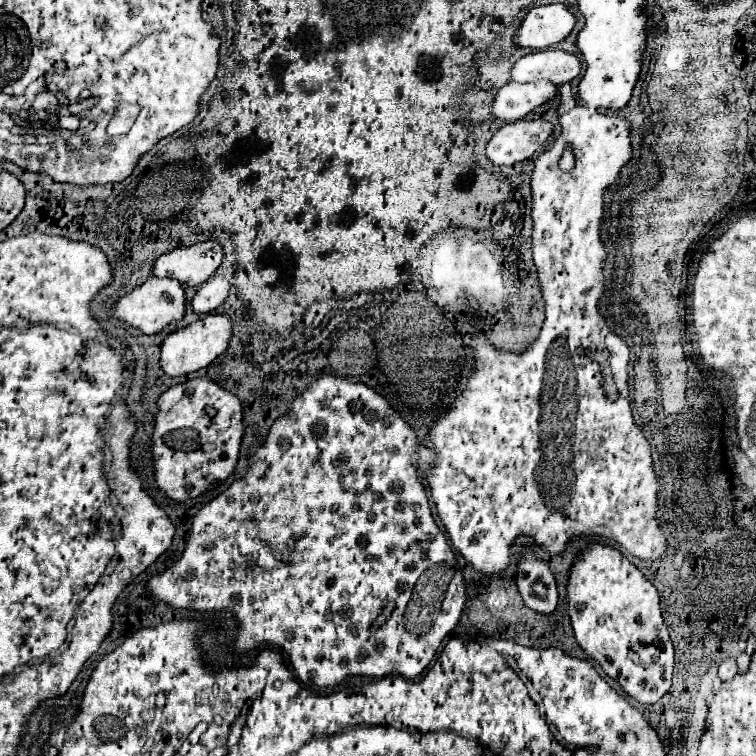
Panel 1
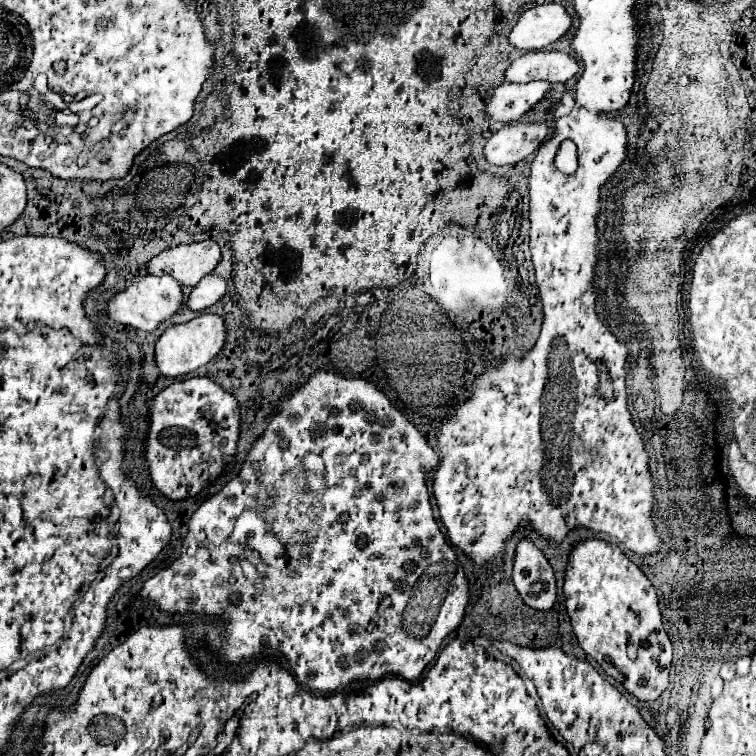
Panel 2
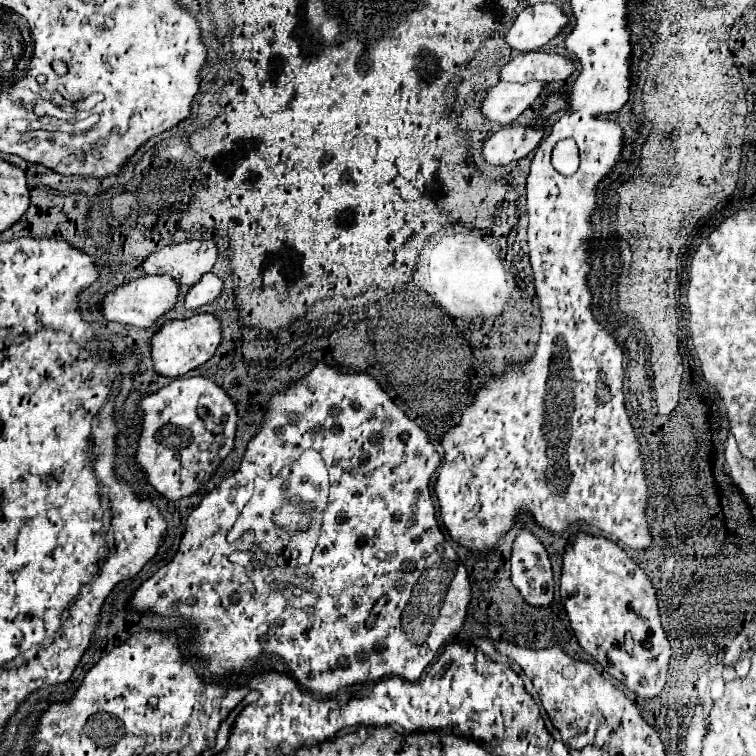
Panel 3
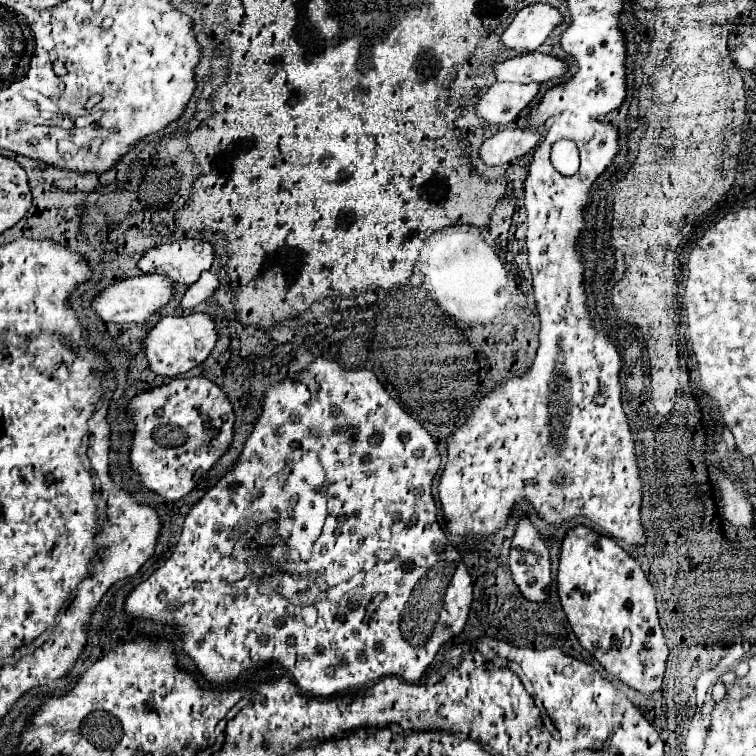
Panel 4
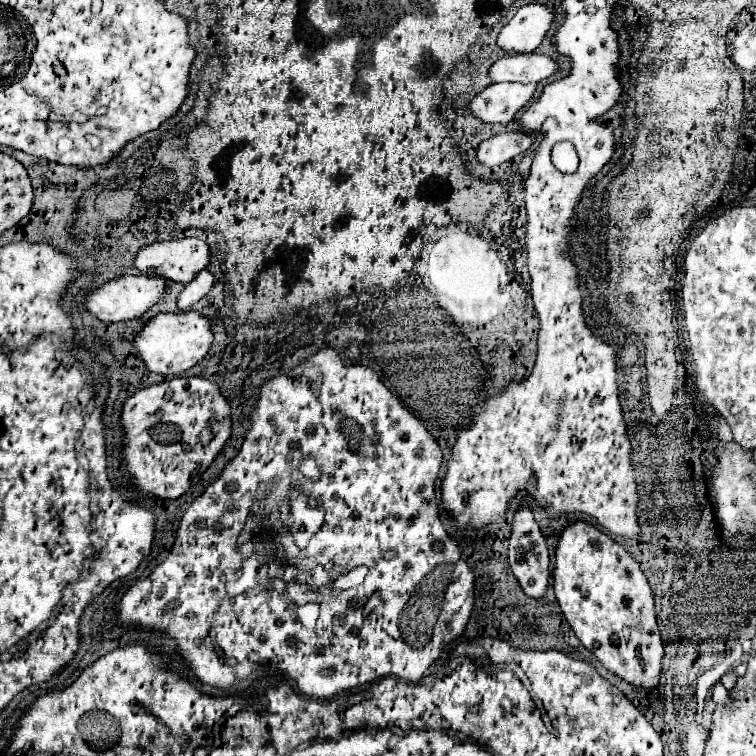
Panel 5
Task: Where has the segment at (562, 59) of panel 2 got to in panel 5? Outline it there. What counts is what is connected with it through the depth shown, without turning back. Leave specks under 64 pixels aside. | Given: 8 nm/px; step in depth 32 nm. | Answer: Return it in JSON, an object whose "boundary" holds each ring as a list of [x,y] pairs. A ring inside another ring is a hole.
{"boundary":[[[512,54],[496,60],[488,78],[492,82],[520,82],[520,84],[538,84],[552,76],[558,70],[550,56],[542,54]]]}

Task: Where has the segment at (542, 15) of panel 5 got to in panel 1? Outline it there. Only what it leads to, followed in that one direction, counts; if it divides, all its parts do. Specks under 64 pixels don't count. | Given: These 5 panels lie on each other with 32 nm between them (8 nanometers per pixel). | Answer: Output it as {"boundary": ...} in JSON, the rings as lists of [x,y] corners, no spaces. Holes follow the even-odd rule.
{"boundary":[[[548,4],[532,8],[516,28],[512,42],[528,50],[544,50],[564,40],[574,28],[576,18],[564,4]]]}

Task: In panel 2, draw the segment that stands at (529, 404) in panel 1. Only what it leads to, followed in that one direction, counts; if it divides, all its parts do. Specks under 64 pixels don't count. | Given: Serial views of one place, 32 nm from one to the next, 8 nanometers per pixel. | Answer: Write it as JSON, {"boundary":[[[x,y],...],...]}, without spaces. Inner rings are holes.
{"boundary":[[[576,102],[573,110],[570,112],[570,115],[565,115],[556,120],[556,131],[555,134],[546,142],[544,142],[541,147],[536,152],[536,158],[534,158],[534,162],[532,162],[532,172],[530,172],[530,182],[528,182],[528,194],[530,194],[530,252],[532,252],[532,264],[534,264],[534,272],[536,272],[536,284],[538,284],[538,294],[540,294],[540,300],[542,300],[542,312],[544,312],[544,322],[542,322],[542,332],[540,332],[540,338],[538,338],[538,342],[536,342],[536,346],[534,346],[534,350],[526,356],[526,358],[522,358],[522,360],[514,360],[514,358],[506,358],[506,362],[502,364],[502,366],[496,366],[496,364],[490,364],[488,368],[486,368],[486,372],[482,374],[482,378],[478,378],[476,382],[474,382],[474,392],[470,394],[470,398],[468,398],[468,402],[464,402],[462,406],[460,406],[460,410],[450,418],[450,420],[444,420],[442,422],[442,428],[438,430],[438,446],[440,446],[440,466],[432,472],[432,476],[434,476],[434,482],[432,482],[432,488],[434,488],[434,498],[436,498],[436,502],[438,502],[438,510],[440,510],[440,518],[442,518],[442,522],[444,522],[444,526],[446,526],[446,530],[448,530],[448,536],[450,536],[450,540],[452,540],[452,544],[456,544],[460,550],[464,550],[476,564],[486,564],[486,562],[490,562],[490,560],[494,560],[494,558],[500,558],[500,562],[502,562],[502,556],[504,556],[504,540],[520,526],[520,524],[532,524],[532,528],[534,530],[538,530],[540,534],[544,534],[546,538],[552,538],[554,542],[560,542],[564,536],[566,536],[566,532],[570,530],[570,528],[574,528],[574,526],[586,526],[586,528],[592,528],[592,530],[598,530],[598,532],[604,532],[604,534],[608,534],[608,536],[616,536],[616,540],[618,542],[622,542],[628,550],[632,550],[632,552],[636,552],[636,554],[652,554],[652,552],[656,552],[658,550],[658,534],[656,534],[656,530],[654,530],[654,524],[652,524],[652,520],[650,520],[650,508],[652,508],[652,480],[650,480],[650,474],[648,474],[648,458],[642,458],[644,456],[644,444],[642,444],[642,440],[640,440],[640,436],[636,434],[636,430],[634,430],[634,424],[632,424],[632,420],[630,420],[630,414],[628,414],[628,410],[626,410],[626,386],[624,386],[624,380],[626,380],[626,368],[624,368],[624,362],[626,362],[626,356],[628,356],[628,348],[624,346],[624,344],[620,344],[604,326],[602,326],[602,322],[598,320],[598,316],[596,316],[596,312],[594,312],[594,300],[596,300],[596,290],[592,288],[592,280],[594,280],[594,268],[596,268],[596,260],[598,260],[598,254],[600,254],[600,250],[596,248],[596,242],[598,242],[598,238],[596,238],[596,216],[598,216],[598,210],[600,210],[600,186],[616,172],[616,168],[620,166],[620,162],[624,160],[624,156],[626,156],[626,130],[624,130],[624,126],[622,126],[622,122],[618,120],[618,118],[612,118],[612,116],[606,116],[606,114],[602,114],[602,112],[590,112],[590,110],[586,110],[586,108],[576,108]],[[570,139],[574,140],[577,150],[578,150],[578,170],[576,170],[576,174],[572,174],[572,176],[566,176],[566,174],[562,174],[562,172],[558,172],[556,168],[554,168],[554,164],[552,164],[552,158],[554,158],[554,154],[556,154],[560,143],[563,140]]]}

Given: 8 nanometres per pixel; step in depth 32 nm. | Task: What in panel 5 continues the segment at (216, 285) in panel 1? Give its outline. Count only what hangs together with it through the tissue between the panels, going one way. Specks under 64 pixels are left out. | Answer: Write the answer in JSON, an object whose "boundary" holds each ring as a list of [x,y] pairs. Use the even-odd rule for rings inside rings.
{"boundary":[[[200,270],[192,282],[188,282],[184,286],[184,290],[178,294],[178,308],[180,310],[188,310],[192,304],[196,304],[202,296],[206,296],[212,288],[212,282],[214,282],[214,276],[208,272],[208,270]]]}

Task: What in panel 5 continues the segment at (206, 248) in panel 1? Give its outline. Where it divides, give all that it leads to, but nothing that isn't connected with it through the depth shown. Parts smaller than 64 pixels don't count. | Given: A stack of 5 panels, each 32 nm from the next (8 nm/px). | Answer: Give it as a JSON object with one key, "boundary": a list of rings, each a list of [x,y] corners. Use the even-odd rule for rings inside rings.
{"boundary":[[[184,238],[184,240],[162,240],[162,242],[152,242],[148,246],[138,248],[136,258],[134,258],[134,266],[146,274],[156,274],[156,276],[164,276],[170,278],[174,282],[182,282],[186,284],[188,280],[192,280],[192,276],[196,272],[200,272],[202,268],[208,266],[208,244],[200,238]]]}

